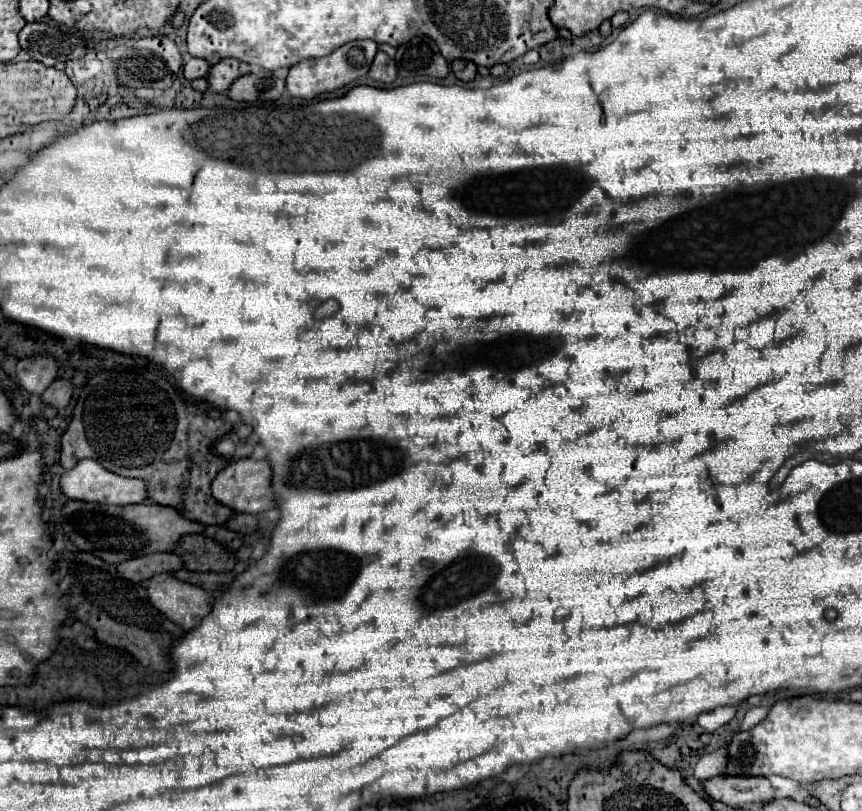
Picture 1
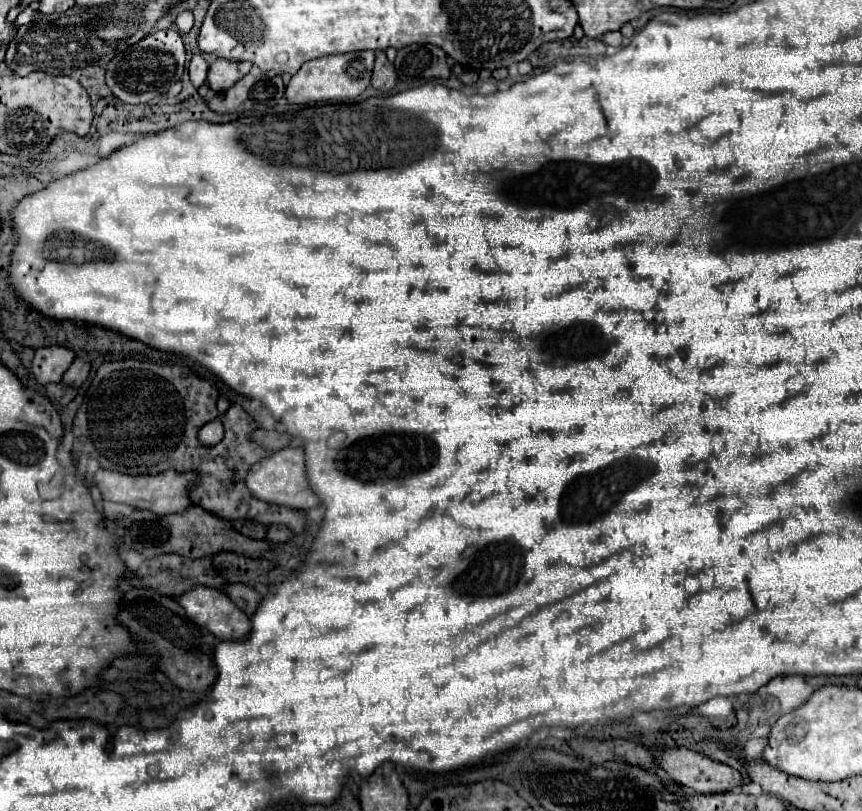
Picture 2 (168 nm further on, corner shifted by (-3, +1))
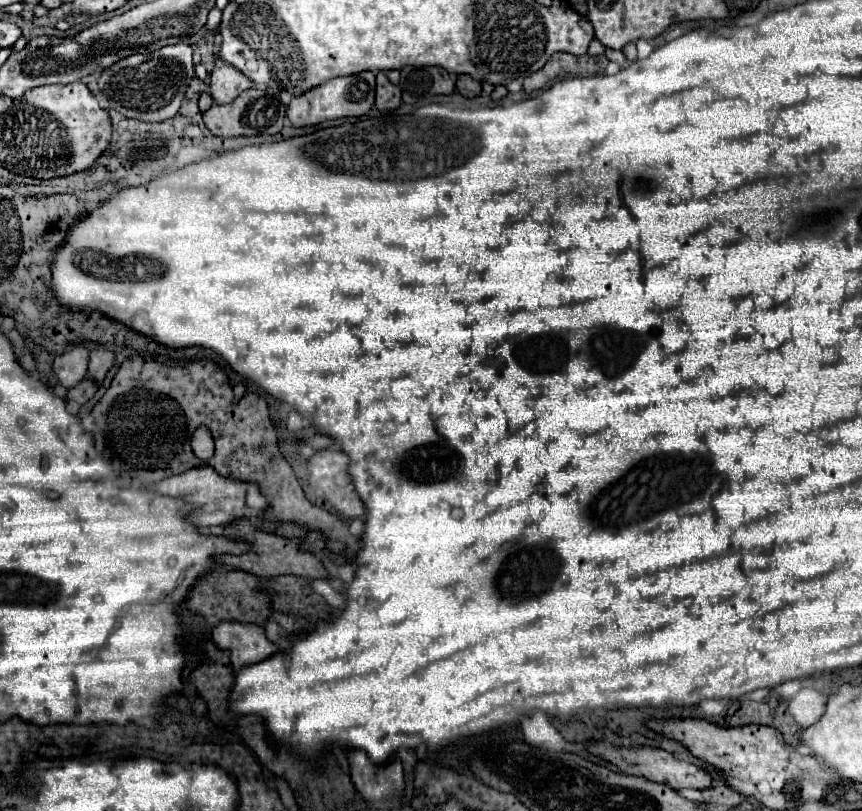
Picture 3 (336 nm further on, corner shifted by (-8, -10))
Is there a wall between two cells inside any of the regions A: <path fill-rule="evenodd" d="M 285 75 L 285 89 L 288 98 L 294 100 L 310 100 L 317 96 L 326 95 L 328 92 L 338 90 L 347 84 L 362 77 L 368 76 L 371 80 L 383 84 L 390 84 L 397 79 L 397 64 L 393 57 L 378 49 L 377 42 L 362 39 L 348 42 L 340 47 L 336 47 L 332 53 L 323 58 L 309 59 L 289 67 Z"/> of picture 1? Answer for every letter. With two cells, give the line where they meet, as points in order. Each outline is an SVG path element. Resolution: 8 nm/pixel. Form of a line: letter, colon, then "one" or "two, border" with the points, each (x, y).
A: two, border (378, 49), (371, 61), (367, 75)

